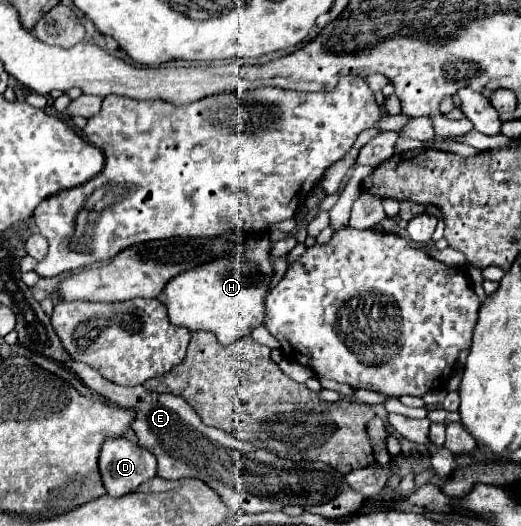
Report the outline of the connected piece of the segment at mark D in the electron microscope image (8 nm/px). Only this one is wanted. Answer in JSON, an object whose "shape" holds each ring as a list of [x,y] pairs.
{"shape":[[[107,438],[99,454],[99,472],[109,496],[119,498],[157,474],[155,456],[127,438]]]}

